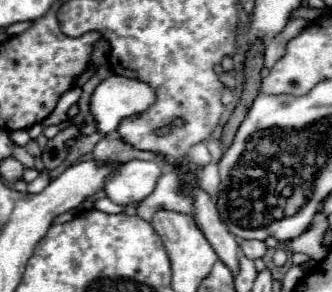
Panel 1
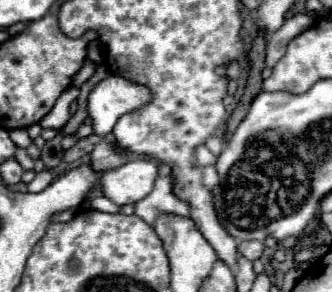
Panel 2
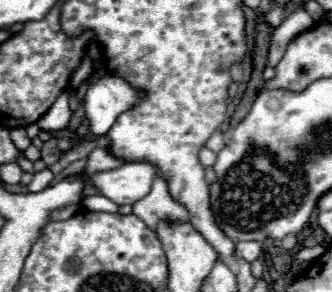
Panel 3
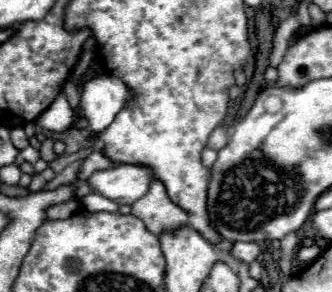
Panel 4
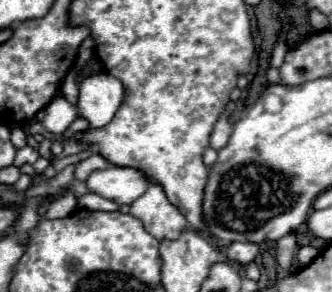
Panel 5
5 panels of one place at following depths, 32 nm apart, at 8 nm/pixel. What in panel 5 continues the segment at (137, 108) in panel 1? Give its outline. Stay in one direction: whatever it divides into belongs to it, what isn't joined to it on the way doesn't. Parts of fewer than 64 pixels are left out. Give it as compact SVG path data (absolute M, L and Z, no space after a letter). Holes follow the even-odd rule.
M92 74L78 84L78 112L92 128L102 128L112 120L124 98L120 80L110 74Z

